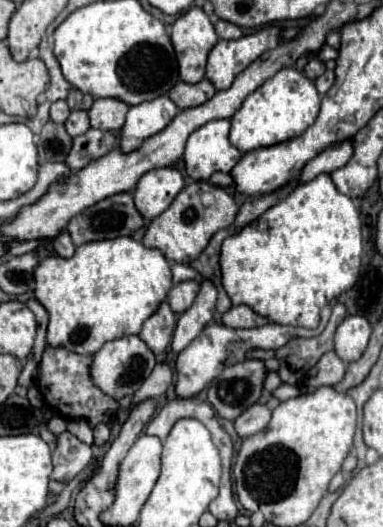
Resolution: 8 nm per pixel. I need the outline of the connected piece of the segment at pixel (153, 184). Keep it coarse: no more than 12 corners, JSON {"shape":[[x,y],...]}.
{"shape":[[176,168],[146,172],[134,192],[146,222],[184,188]]}

